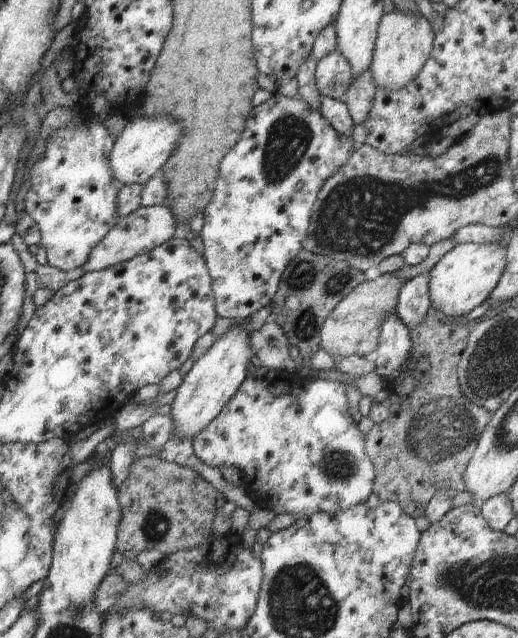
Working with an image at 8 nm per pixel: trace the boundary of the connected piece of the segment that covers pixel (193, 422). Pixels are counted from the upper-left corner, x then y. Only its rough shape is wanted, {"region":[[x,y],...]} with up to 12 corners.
{"region":[[228,330],[183,378],[169,440],[190,440],[255,364],[250,334]]}

